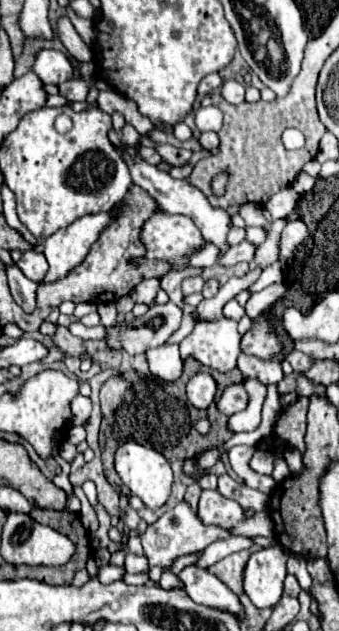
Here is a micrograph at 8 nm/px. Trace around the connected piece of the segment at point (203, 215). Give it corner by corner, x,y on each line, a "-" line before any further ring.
120,151
120,153
122,153
122,157
124,157
124,161
126,161
128,169
130,169
132,181
134,181
138,187
142,187
164,211
168,211
168,213
182,213
182,215
192,217
192,221
196,223
196,227
202,231
204,239
206,239
208,243
214,243
214,245
220,249
220,255
226,253
226,249
230,249
230,245
228,245
228,241
226,241
226,235
228,235
228,231
230,231
232,221
230,221
230,215
226,213
226,209
214,207
200,189
196,189
196,187
190,185
188,181
172,179
166,171
160,171
156,165
146,163
138,153
136,153
136,155
130,155
130,153
126,153
126,151

